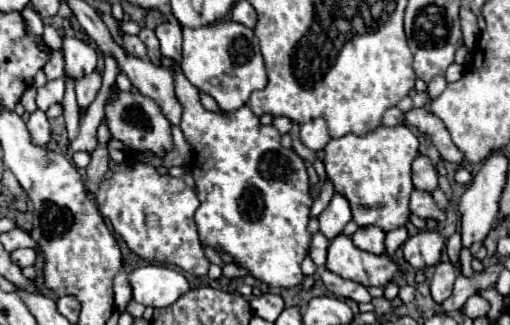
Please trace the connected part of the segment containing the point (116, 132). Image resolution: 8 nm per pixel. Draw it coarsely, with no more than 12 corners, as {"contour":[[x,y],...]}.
{"contour":[[110,91],[104,121],[112,139],[162,157],[172,149],[160,105]]}

